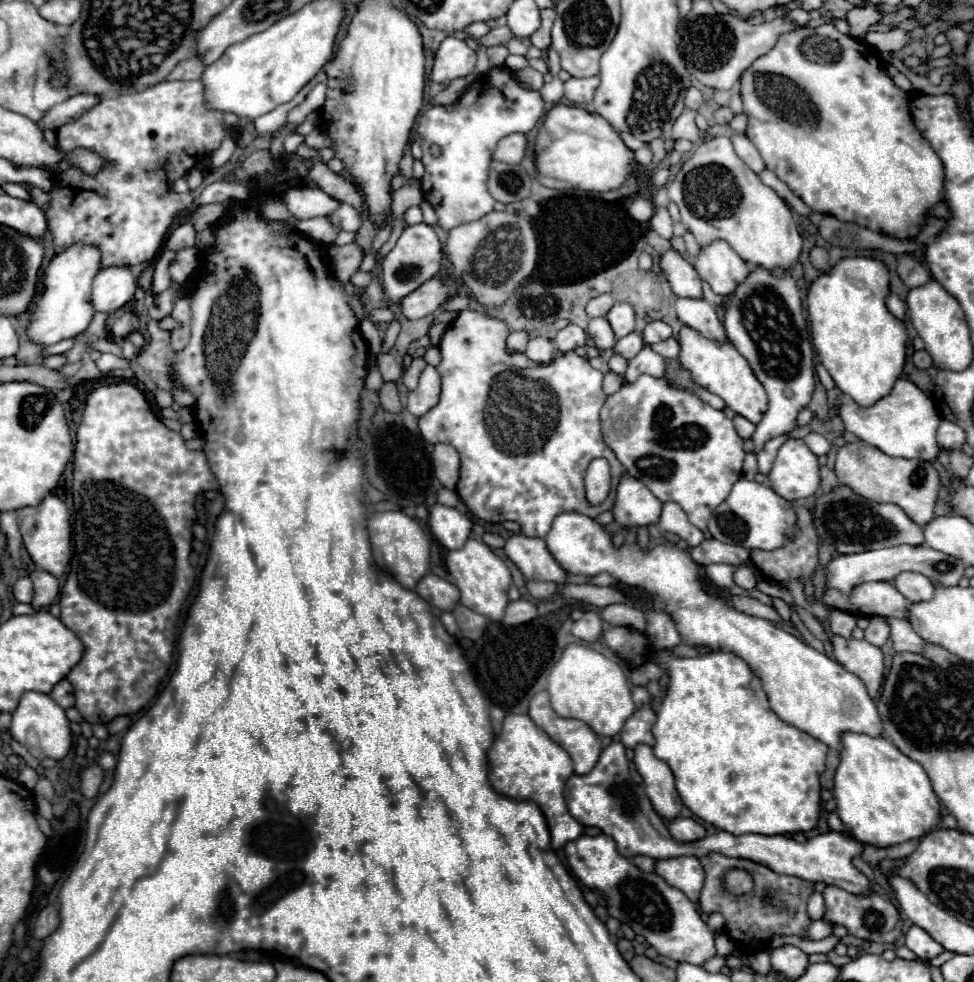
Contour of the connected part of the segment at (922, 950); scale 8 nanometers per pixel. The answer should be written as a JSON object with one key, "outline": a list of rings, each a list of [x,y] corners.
{"outline":[[[910,926],[910,930],[904,934],[904,944],[922,960],[930,960],[934,956],[938,956],[944,948],[932,940],[922,928],[918,926]]]}

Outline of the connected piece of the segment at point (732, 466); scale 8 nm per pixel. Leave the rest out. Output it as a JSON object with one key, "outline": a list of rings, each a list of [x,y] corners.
{"outline":[[[644,374],[632,384],[624,382],[616,394],[608,396],[600,412],[600,422],[604,442],[614,450],[616,458],[626,468],[626,474],[642,480],[642,484],[646,484],[660,502],[674,500],[680,504],[688,514],[688,520],[700,530],[706,530],[710,512],[726,500],[730,488],[740,480],[744,440],[736,434],[732,420],[728,420],[722,410],[714,410],[710,404],[698,400],[694,394],[668,386],[664,378]]]}

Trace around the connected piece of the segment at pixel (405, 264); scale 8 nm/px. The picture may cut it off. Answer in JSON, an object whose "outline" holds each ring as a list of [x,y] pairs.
{"outline":[[[424,222],[406,226],[402,236],[398,238],[394,250],[382,262],[382,282],[384,282],[386,296],[394,302],[400,302],[404,296],[408,296],[418,286],[422,286],[424,282],[428,282],[430,278],[434,278],[438,274],[440,260],[442,260],[442,246],[440,246],[440,240],[438,240],[434,228]]]}

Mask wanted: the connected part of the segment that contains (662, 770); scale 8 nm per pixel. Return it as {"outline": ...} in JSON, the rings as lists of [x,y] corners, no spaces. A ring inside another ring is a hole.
{"outline":[[[640,744],[634,750],[634,764],[644,780],[646,794],[652,800],[654,810],[664,820],[676,820],[682,812],[682,800],[676,792],[676,780],[670,772],[670,766],[662,760],[658,760],[650,746]]]}

